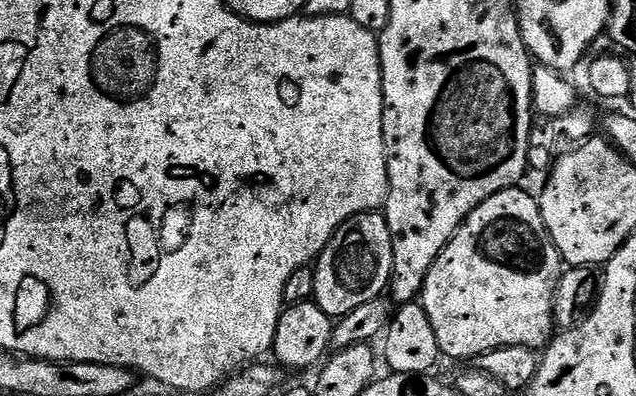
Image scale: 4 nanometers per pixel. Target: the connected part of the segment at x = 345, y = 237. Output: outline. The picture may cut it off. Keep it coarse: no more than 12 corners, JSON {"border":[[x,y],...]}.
{"border":[[381,211],[356,213],[313,269],[334,319],[382,296],[393,240]]}

